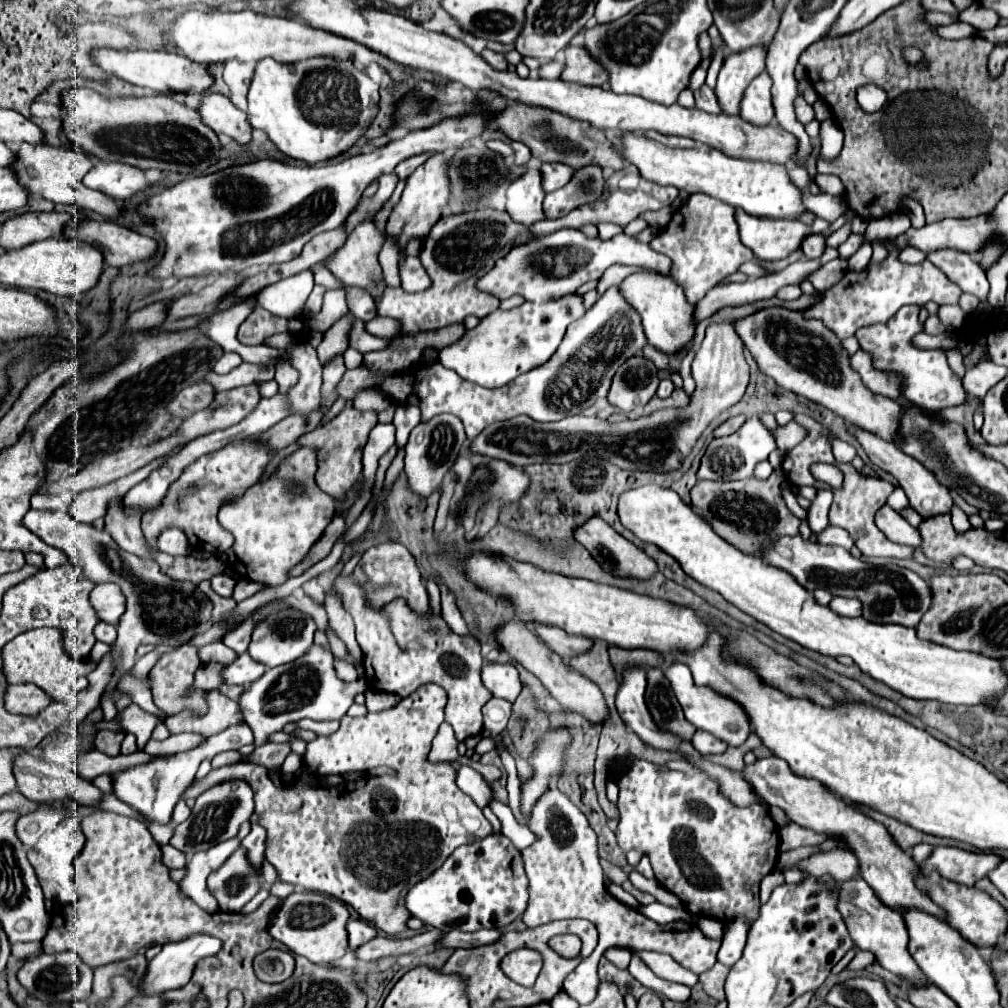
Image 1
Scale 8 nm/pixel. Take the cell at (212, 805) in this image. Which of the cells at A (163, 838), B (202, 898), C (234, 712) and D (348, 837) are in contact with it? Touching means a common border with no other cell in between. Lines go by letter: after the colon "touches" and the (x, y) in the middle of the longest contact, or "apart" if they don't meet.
A: touches (172, 835)
B: touches (211, 847)
C: apart
D: touches (231, 779)

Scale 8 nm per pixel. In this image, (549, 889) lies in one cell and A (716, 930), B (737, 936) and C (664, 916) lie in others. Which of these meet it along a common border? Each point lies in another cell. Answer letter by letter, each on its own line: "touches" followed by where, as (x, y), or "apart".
A: touches (704, 933)
B: touches (718, 950)
C: touches (661, 923)

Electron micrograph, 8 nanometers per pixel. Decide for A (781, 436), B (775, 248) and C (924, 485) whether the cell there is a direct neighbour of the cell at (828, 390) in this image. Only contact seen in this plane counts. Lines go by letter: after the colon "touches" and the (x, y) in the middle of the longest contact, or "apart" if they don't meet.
A: apart
B: apart
C: touches (871, 432)

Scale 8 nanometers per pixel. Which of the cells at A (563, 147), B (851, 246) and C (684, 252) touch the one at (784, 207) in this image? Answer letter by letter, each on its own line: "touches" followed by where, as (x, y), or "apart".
A: touches (615, 149)
B: apart
C: touches (713, 197)

